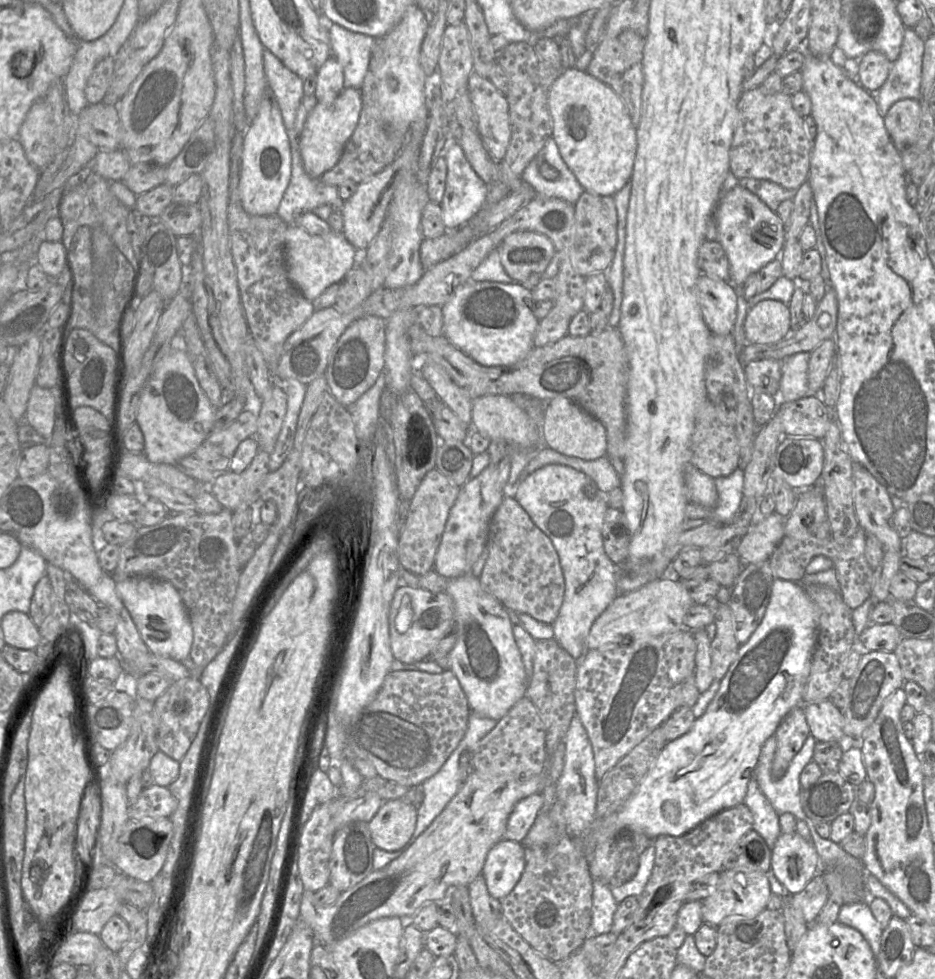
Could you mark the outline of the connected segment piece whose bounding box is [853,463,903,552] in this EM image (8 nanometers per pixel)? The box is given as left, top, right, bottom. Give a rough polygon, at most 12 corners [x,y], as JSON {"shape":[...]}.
{"shape":[[853,463],[859,527],[883,551],[902,551],[886,489]]}

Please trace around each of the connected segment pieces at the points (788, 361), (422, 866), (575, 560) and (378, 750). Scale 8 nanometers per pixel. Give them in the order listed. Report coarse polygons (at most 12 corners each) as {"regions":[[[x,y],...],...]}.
{"regions":[[[809,352],[781,361],[780,402],[812,395]],[[472,770],[398,858],[299,918],[330,946],[469,886],[514,806],[542,793]],[[547,464],[514,499],[552,541],[565,592],[554,639],[575,660],[619,595],[607,494]],[[450,669],[390,671],[347,746],[409,788],[441,769],[471,709]]]}

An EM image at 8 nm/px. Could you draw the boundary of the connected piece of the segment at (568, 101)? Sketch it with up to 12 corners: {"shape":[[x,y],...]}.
{"shape":[[576,67],[552,83],[552,137],[585,191],[630,181],[623,100]]}

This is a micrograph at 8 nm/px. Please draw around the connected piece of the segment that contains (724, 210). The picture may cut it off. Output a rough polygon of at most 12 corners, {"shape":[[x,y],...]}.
{"shape":[[737,185],[715,208],[730,282],[779,258],[784,224]]}

